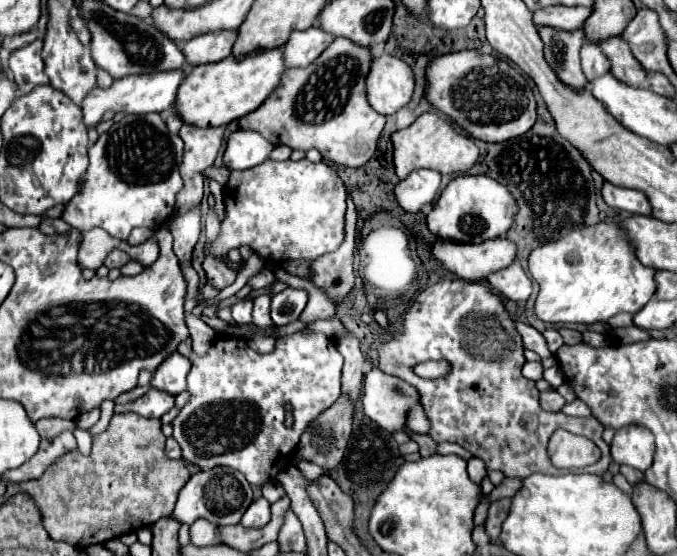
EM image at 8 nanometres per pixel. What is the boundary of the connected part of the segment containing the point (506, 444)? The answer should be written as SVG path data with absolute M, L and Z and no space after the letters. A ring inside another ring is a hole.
M463 278L439 280L433 286L427 286L425 290L421 290L411 302L409 310L403 314L401 326L395 330L395 334L387 342L377 344L377 354L379 354L379 364L377 364L379 370L391 376L397 376L417 388L421 406L431 424L429 436L435 442L457 442L475 458L481 458L489 472L499 470L505 474L505 478L521 478L521 480L529 476L531 472L557 474L557 468L551 464L549 454L547 454L547 442L557 428L565 428L571 434L585 436L593 440L597 448L601 450L599 462L595 462L593 466L581 468L577 472L593 472L593 474L603 476L613 460L609 454L609 444L605 444L601 438L603 426L593 416L571 418L571 416L565 416L563 412L541 410L539 390L535 388L535 382L521 376L521 366L525 362L521 336L511 326L511 318L507 316L501 300L481 282L469 282ZM427 360L447 360L451 362L451 372L439 380L425 380L413 374L411 366L419 362L427 362Z

